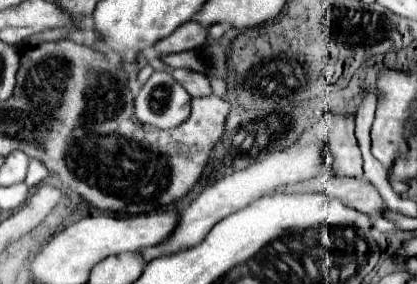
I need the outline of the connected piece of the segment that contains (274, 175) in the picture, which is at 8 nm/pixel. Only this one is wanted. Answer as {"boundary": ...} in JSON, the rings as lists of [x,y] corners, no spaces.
{"boundary":[[[315,143],[305,145],[305,147],[293,145],[293,147],[287,147],[283,151],[273,151],[263,161],[259,161],[259,163],[255,163],[243,171],[235,171],[235,173],[219,179],[217,183],[209,185],[189,207],[185,207],[179,213],[177,231],[173,231],[173,235],[169,235],[169,239],[165,239],[165,243],[159,243],[157,247],[143,247],[137,253],[141,255],[141,259],[145,259],[145,263],[149,263],[151,259],[155,259],[159,255],[173,255],[175,251],[185,251],[185,249],[201,243],[201,239],[211,231],[211,227],[215,223],[219,223],[227,215],[243,209],[245,205],[255,201],[263,193],[267,193],[275,187],[281,187],[281,185],[313,179],[319,173],[331,173],[331,161],[327,155],[323,155],[323,149]]]}

